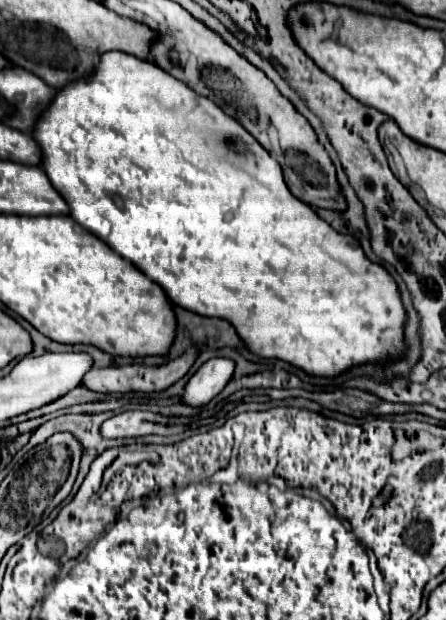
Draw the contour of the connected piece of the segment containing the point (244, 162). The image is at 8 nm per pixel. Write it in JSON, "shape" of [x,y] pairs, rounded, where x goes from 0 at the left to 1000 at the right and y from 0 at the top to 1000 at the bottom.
{"shape":[[[269,82],[233,85],[202,121],[152,131],[148,140],[139,140],[94,176],[76,198],[72,224],[90,237],[90,269],[108,282],[117,302],[143,318],[157,334],[157,350],[179,366],[229,385],[247,402],[305,427],[332,450],[354,456],[395,492],[444,508],[511,515],[574,573],[646,582],[700,605],[749,608],[789,589],[874,582],[906,566],[901,521],[910,505],[897,485],[892,460],[870,437],[825,421],[798,385],[785,385],[785,379],[758,379],[744,366],[735,366],[731,356],[709,350],[695,331],[650,315],[623,260],[525,189],[507,185],[480,163],[435,150],[426,140],[417,140],[417,134],[372,121],[354,105]]]}

